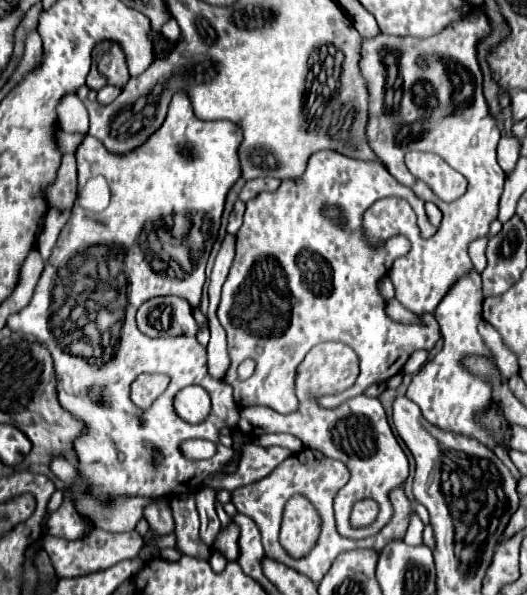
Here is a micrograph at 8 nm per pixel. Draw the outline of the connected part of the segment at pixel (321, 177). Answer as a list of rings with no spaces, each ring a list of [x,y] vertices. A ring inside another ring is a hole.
[[[317,151],[311,155],[307,163],[305,175],[295,181],[283,181],[277,191],[273,193],[259,193],[255,199],[247,201],[243,225],[237,233],[237,255],[231,265],[229,277],[223,285],[221,305],[219,305],[219,321],[223,329],[227,331],[227,343],[229,343],[229,357],[231,367],[225,375],[225,381],[235,387],[235,403],[237,405],[265,405],[275,409],[277,413],[291,413],[299,407],[299,399],[295,395],[295,377],[297,367],[319,343],[325,341],[339,341],[349,345],[359,361],[361,361],[361,375],[357,377],[355,385],[341,393],[341,403],[361,395],[369,385],[383,383],[399,373],[399,365],[403,369],[409,355],[417,349],[431,351],[435,343],[439,341],[439,325],[433,315],[421,315],[423,325],[401,325],[387,317],[385,313],[385,301],[381,293],[377,293],[379,281],[389,271],[393,257],[399,253],[401,241],[399,237],[393,237],[389,241],[381,241],[379,245],[371,245],[365,241],[363,233],[363,213],[383,197],[401,197],[407,199],[413,211],[417,213],[417,225],[421,229],[423,237],[431,237],[437,229],[429,223],[423,201],[407,187],[403,187],[399,181],[391,177],[391,173],[381,163],[369,163],[345,157],[335,151]],[[323,205],[339,205],[343,209],[343,217],[347,219],[347,225],[335,225],[329,221],[323,213]],[[243,359],[253,359],[255,373],[241,381],[237,377],[237,367]]]

